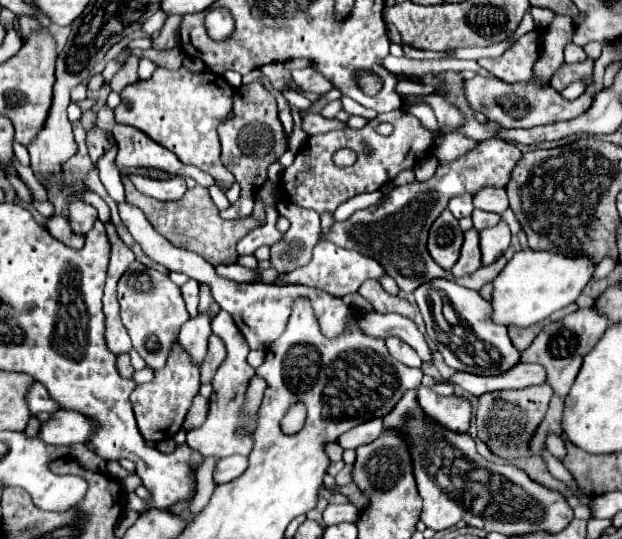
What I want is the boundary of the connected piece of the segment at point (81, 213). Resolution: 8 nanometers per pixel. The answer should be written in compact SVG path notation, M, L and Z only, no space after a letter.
M76 200L70 204L70 228L74 234L88 234L88 230L94 226L94 222L98 220L96 208L86 204L84 200Z

